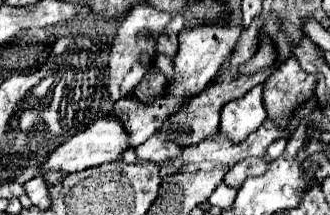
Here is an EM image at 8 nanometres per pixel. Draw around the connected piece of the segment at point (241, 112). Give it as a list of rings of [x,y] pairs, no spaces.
[[[257,85],[247,95],[229,101],[221,109],[221,133],[239,143],[253,133],[267,117],[263,105],[263,85]]]

